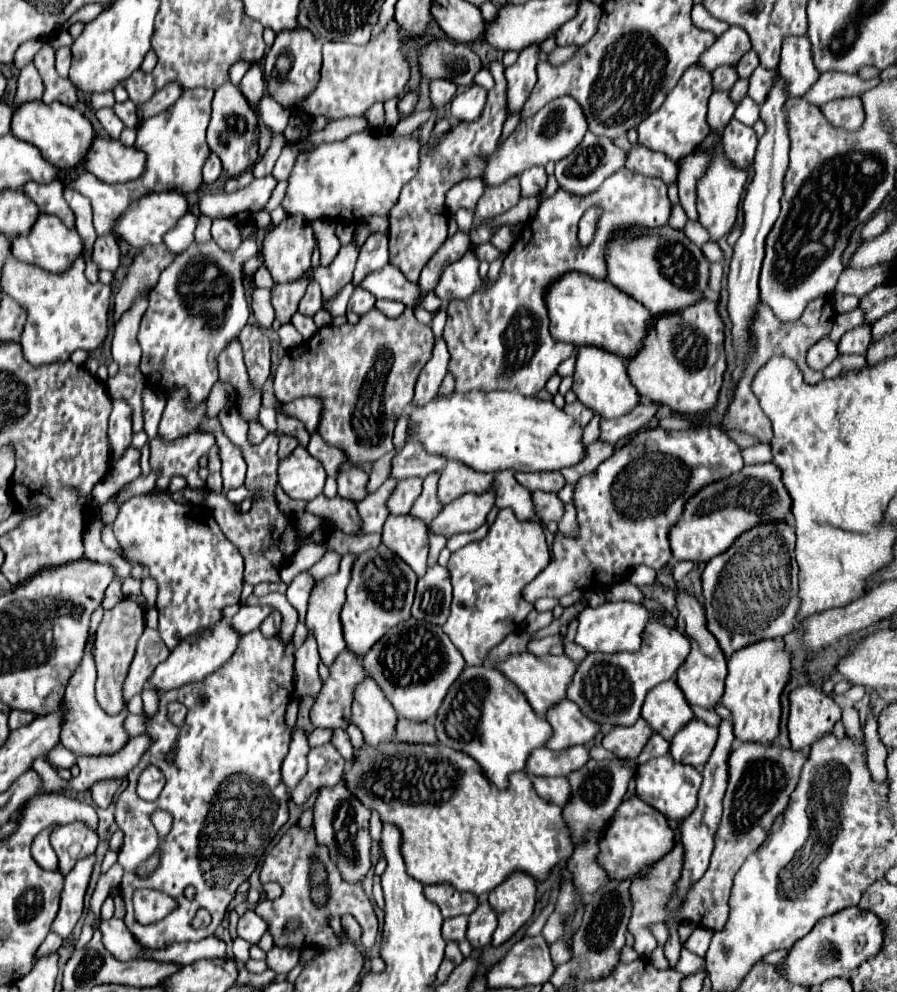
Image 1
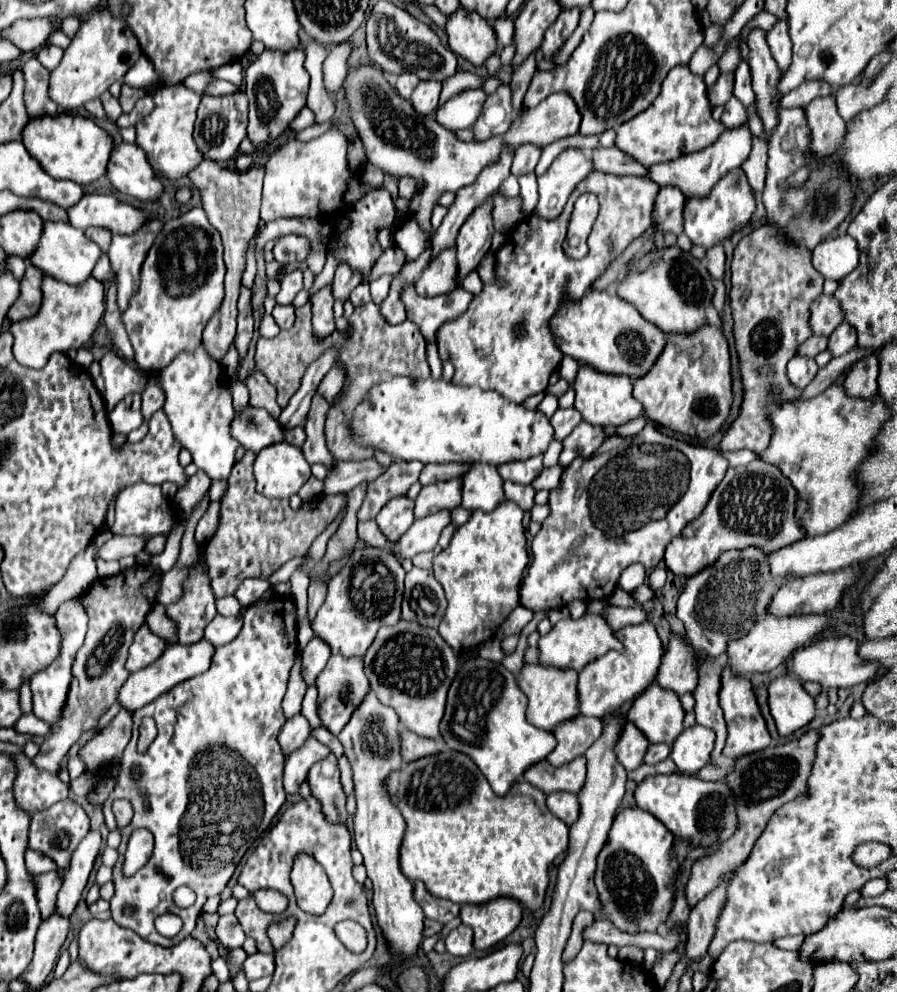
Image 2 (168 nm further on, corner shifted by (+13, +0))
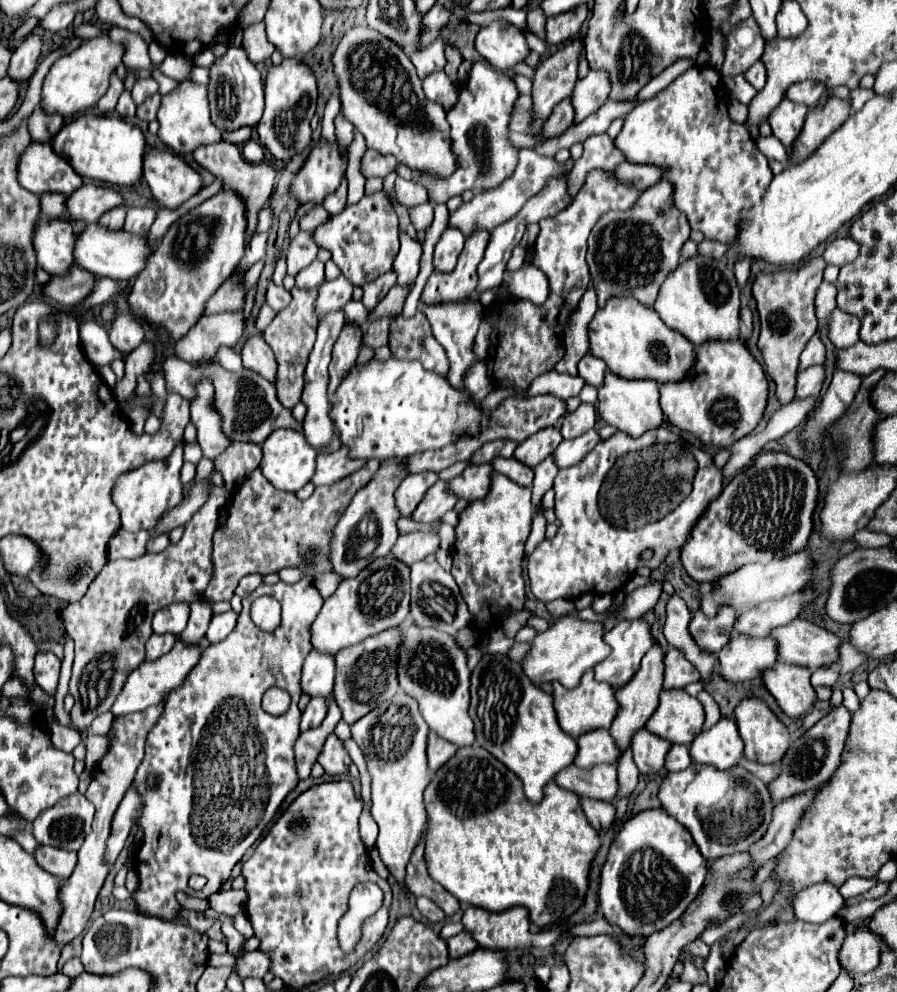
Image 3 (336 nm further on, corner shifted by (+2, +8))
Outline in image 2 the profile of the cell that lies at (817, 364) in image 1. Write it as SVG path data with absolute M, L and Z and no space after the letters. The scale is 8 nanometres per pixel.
M795 356L789 364L787 364L787 378L795 388L805 388L817 374L817 364L813 358L805 358L805 356Z

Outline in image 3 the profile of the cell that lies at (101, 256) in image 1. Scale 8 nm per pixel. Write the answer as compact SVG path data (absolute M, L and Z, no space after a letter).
M116 208L112 212L106 212L98 222L114 232L114 230L120 230L124 226L124 218L126 218L126 208Z

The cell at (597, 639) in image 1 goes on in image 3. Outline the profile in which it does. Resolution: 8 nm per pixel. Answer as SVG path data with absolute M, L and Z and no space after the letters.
M574 614L562 616L562 618L554 620L554 624L550 624L550 628L546 632L538 634L532 640L530 652L524 658L522 668L534 684L558 680L562 686L574 688L586 670L594 668L600 660L604 660L608 656L610 646L602 640L602 636L604 636L602 622L586 622Z

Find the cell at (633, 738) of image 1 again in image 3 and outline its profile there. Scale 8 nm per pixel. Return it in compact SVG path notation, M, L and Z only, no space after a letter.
M646 728L638 730L632 738L632 758L640 774L658 772L664 766L670 746L672 744L668 740L662 740L660 736L648 732Z

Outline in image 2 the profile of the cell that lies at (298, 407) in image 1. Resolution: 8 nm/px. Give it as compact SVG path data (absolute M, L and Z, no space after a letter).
M337 364L327 372L327 376L321 380L317 392L321 392L325 396L327 402L333 402L335 394L343 388L345 382L345 368L337 368Z

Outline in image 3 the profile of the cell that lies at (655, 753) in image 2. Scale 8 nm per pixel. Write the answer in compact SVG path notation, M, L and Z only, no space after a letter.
M672 744L668 756L666 756L666 770L668 772L678 772L684 770L692 764L692 758L688 754L688 746L684 744Z

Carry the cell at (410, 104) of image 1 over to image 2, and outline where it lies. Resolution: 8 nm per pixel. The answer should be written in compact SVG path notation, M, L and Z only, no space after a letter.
M403 72L403 74L399 74L397 76L397 90L399 90L399 94L403 96L403 98L411 98L411 92L415 90L415 86L419 84L419 78L417 76L413 76L411 72Z

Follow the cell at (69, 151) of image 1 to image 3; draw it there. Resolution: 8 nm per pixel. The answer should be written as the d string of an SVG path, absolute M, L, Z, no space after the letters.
M90 114L80 116L64 124L60 132L52 136L50 146L56 154L66 158L82 178L92 178L108 184L124 184L124 186L130 186L140 180L146 140L138 126L132 126L122 118L90 116Z

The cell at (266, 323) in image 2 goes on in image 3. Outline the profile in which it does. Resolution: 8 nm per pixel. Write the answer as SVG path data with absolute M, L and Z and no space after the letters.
M262 306L260 314L258 314L258 320L256 320L256 328L258 328L260 332L264 332L264 328L266 328L274 318L276 318L276 312L272 312L272 308L268 308L268 306Z

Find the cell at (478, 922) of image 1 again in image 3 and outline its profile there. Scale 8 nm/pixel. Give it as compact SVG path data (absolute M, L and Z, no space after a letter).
M462 930L460 934L452 936L446 940L448 942L448 952L450 952L450 958L458 958L458 956L464 956L464 954L470 954L472 950L478 948L476 940L472 940L472 934Z

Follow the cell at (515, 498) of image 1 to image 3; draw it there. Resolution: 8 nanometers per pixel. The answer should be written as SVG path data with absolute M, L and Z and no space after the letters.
M480 464L480 466L468 466L464 472L448 482L448 490L456 496L464 498L466 502L480 500L490 492L492 484L492 464Z

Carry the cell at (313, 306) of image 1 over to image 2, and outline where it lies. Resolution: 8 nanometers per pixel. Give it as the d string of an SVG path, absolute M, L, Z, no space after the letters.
M293 270L293 272L285 274L283 280L281 280L281 290L275 296L277 304L291 304L293 298L295 298L295 294L301 288L303 288L303 274L301 274L301 270Z

